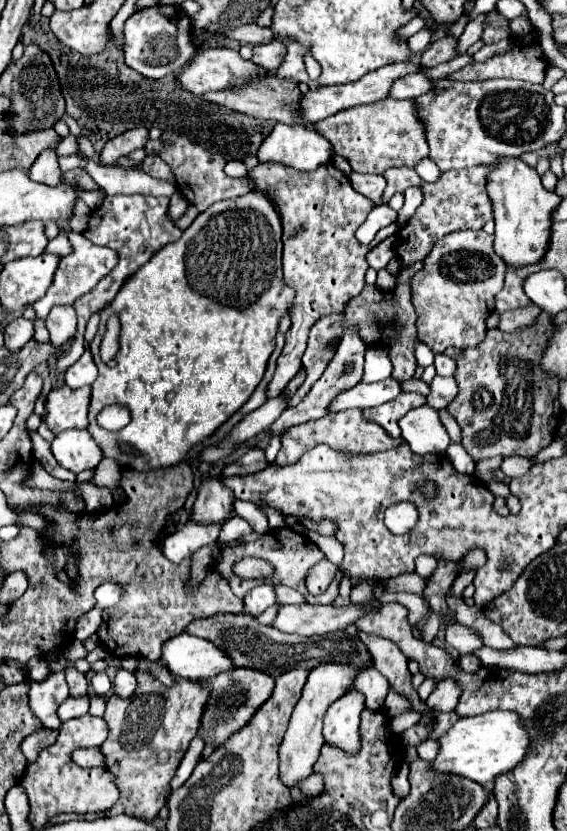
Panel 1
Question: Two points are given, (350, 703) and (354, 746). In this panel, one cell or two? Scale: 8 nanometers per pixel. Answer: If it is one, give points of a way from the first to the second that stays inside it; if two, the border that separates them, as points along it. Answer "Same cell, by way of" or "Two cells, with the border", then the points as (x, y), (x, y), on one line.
Same cell, by way of (340, 725)

